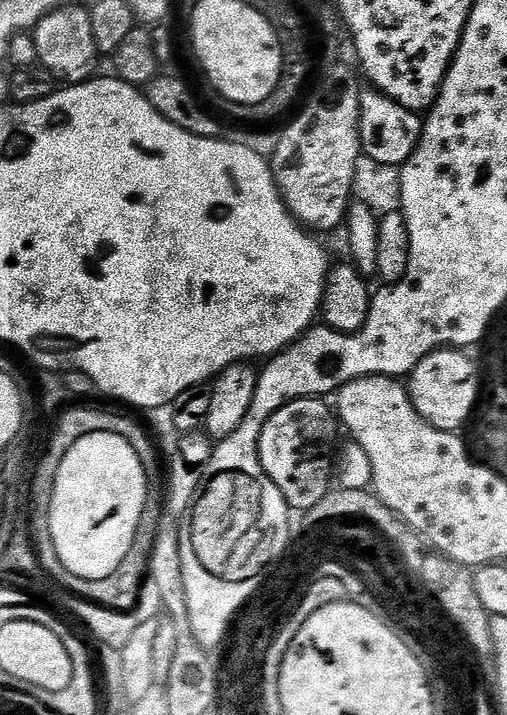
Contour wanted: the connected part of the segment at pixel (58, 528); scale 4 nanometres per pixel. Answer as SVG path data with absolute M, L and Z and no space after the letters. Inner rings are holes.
M114 430L78 438L78 442L74 442L70 450L66 450L62 466L58 466L58 478L54 478L54 490L50 498L50 538L54 538L54 550L62 566L66 566L66 570L78 578L110 578L110 574L119 570L122 558L126 558L126 554L130 554L134 546L138 522L142 518L147 497L146 470L138 454L134 454L134 446L130 446L126 438L122 438Z

